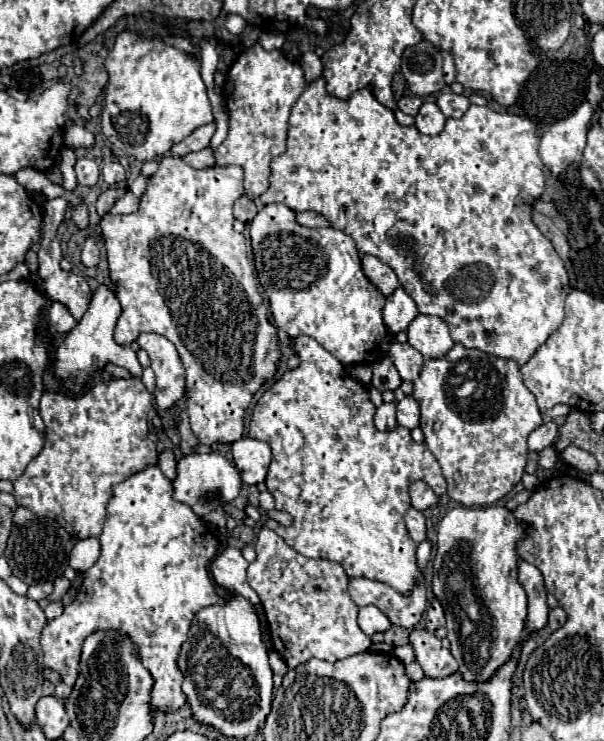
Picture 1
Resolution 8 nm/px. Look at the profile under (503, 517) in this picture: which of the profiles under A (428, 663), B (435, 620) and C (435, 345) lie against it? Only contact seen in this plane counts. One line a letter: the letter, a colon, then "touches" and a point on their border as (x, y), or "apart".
A: touches (454, 659)
B: touches (443, 610)
C: apart

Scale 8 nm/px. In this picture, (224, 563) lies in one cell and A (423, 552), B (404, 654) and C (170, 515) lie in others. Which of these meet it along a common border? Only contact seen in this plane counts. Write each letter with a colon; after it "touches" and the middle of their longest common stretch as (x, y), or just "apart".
A: apart
B: apart
C: touches (211, 563)

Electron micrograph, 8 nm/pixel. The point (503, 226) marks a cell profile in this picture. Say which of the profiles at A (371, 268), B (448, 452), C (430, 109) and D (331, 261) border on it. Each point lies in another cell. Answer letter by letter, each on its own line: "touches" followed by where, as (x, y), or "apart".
A: touches (386, 265)
B: touches (489, 353)
C: touches (428, 134)
D: touches (348, 235)

